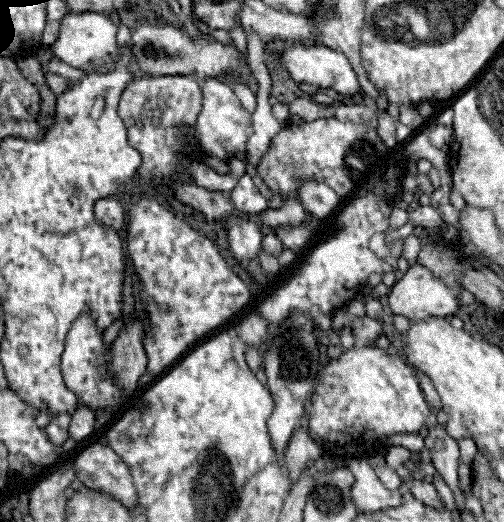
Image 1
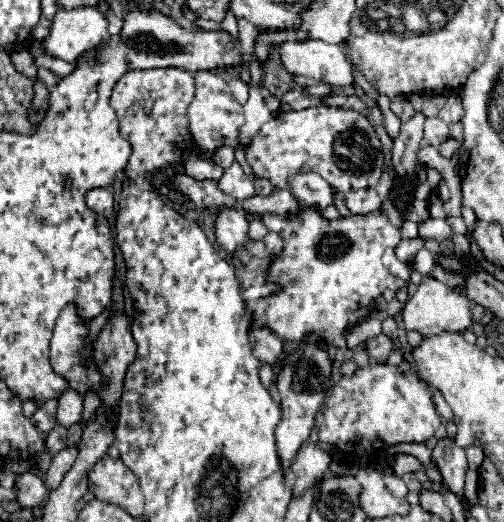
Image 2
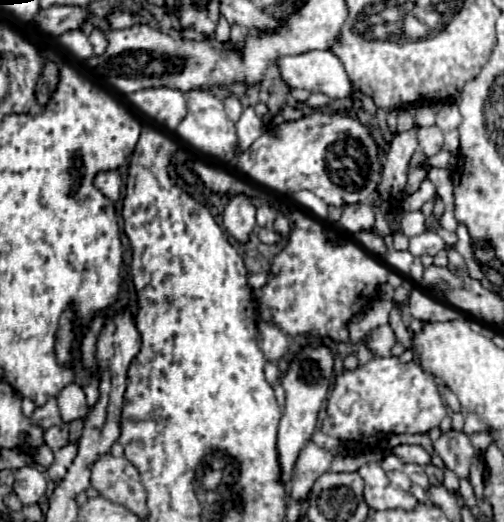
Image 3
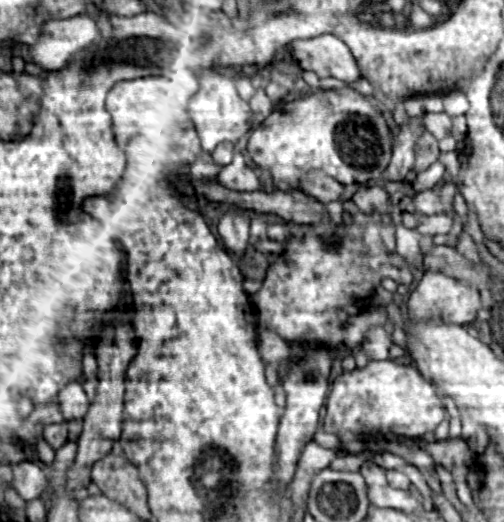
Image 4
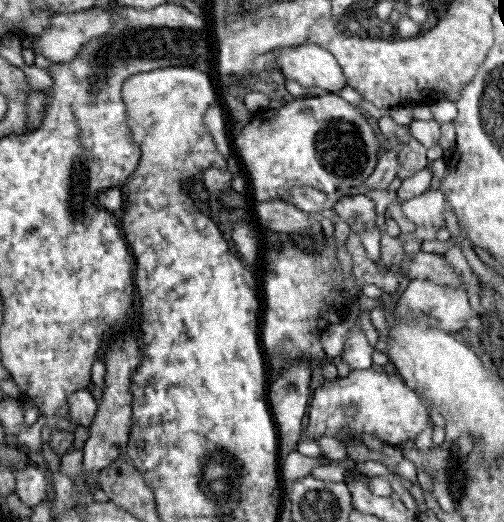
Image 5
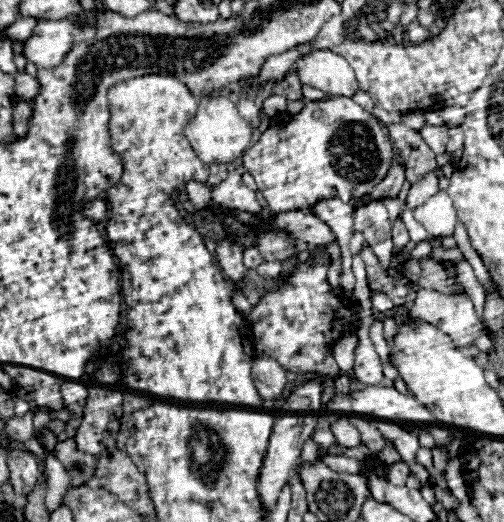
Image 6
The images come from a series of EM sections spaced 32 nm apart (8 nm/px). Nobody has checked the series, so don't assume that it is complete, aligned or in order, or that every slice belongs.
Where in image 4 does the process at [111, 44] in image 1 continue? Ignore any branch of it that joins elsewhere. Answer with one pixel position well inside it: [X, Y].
[60, 40]

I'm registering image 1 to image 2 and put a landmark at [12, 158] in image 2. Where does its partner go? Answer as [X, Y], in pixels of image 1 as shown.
[18, 165]

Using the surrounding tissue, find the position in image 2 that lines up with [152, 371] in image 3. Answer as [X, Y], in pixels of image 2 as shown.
[148, 379]

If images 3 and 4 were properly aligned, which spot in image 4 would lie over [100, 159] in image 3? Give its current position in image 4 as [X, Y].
[87, 185]

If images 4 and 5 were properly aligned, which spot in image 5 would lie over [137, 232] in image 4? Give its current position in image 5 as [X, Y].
[148, 238]

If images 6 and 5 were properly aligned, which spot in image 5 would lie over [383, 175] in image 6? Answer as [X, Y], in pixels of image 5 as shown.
[371, 170]

